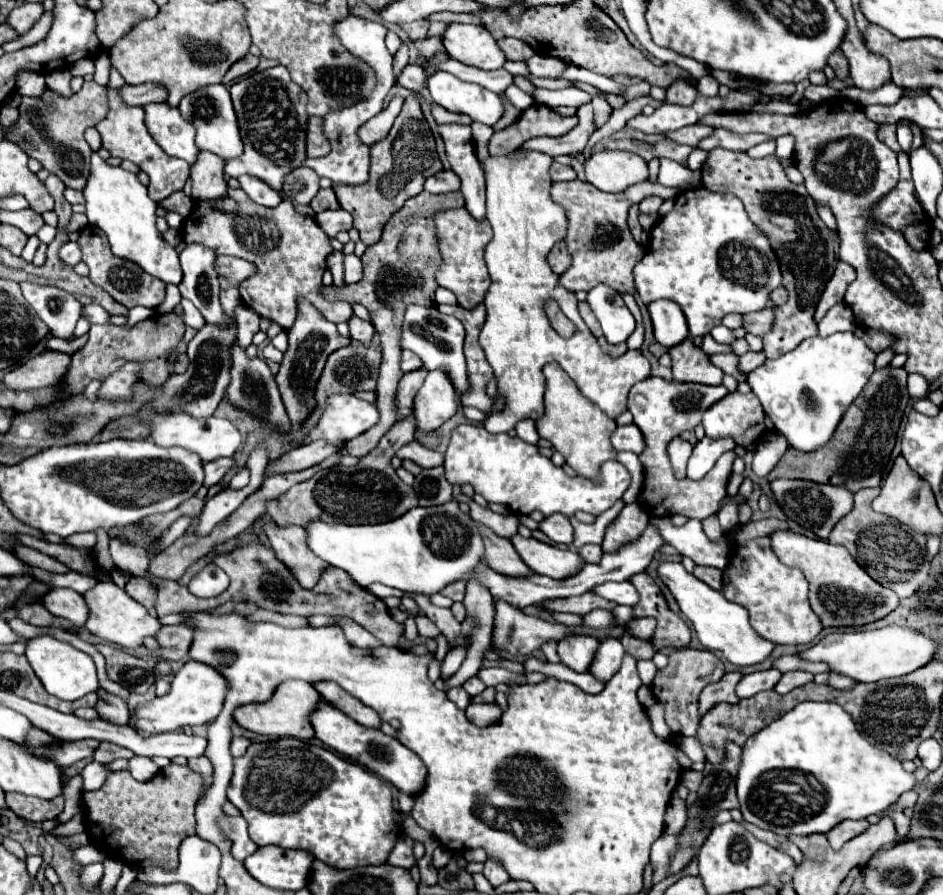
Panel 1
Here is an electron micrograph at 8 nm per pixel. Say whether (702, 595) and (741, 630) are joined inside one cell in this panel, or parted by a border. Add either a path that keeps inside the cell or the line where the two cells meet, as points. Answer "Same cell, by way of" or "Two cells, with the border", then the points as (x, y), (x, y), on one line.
Same cell, by way of (715, 604), (742, 626)

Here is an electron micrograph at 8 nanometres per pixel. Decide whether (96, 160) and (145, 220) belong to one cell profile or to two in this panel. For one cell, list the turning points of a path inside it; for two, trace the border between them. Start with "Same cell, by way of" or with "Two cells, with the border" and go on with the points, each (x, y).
Same cell, by way of (141, 222)

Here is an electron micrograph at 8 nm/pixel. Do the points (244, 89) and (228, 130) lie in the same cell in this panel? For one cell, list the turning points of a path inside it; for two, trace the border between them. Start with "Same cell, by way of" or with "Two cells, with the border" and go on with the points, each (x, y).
Two cells, with the border (224, 160), (238, 158), (243, 153), (244, 150), (243, 141), (240, 137), (239, 125), (237, 122), (235, 109), (231, 100), (229, 88)

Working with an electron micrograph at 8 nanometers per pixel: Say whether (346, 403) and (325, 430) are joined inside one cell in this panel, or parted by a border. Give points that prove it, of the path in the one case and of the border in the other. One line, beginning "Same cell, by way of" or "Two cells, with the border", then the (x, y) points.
Same cell, by way of (340, 418)

